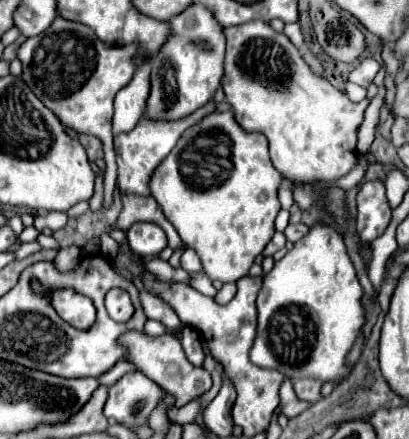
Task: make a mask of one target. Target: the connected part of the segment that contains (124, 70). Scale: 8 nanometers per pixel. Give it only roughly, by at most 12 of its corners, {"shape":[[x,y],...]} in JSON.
{"shape":[[64,20],[18,48],[34,96],[104,142],[104,206],[118,166],[114,96],[136,46]]}

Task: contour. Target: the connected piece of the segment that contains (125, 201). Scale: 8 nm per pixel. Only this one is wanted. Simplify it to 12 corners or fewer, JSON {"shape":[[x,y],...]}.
{"shape":[[120,196],[122,210],[112,230],[132,222],[156,222],[174,250],[184,248],[174,226],[154,198]]}

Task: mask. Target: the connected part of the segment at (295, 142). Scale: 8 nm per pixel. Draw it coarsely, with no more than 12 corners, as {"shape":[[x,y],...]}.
{"shape":[[270,24],[224,30],[224,94],[286,180],[358,164],[370,100]]}

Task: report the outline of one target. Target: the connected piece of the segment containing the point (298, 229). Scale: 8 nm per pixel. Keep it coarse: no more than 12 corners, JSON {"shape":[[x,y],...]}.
{"shape":[[288,224],[284,230],[290,242],[300,240],[306,232],[306,224]]}

